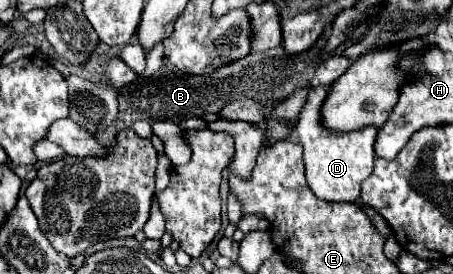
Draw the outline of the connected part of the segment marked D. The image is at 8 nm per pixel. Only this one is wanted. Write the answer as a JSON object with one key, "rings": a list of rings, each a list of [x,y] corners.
{"rings":[[[309,86],[305,106],[299,114],[299,124],[295,128],[299,142],[303,144],[303,160],[307,170],[307,182],[321,200],[329,202],[355,202],[359,198],[361,182],[371,176],[375,164],[375,138],[377,128],[365,126],[353,132],[327,130],[321,118],[321,106],[329,94],[331,86]]]}

